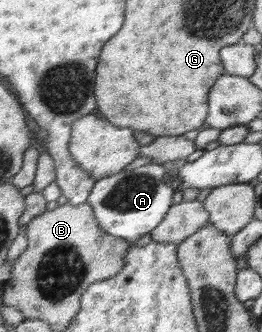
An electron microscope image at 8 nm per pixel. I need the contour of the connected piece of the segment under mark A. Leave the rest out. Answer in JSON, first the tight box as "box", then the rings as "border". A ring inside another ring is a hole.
{"box":[87,163,174,242],"border":[[[150,163],[132,170],[124,168],[115,175],[95,181],[87,203],[94,209],[98,223],[112,236],[132,242],[137,241],[142,234],[154,231],[172,207],[174,188],[162,182],[164,172],[164,166]]]}

